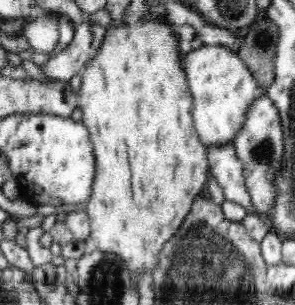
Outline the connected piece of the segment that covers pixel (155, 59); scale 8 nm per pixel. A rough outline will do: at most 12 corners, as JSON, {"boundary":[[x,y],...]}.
{"boundary":[[177,27],[81,74],[90,248],[138,282],[206,195]]}

